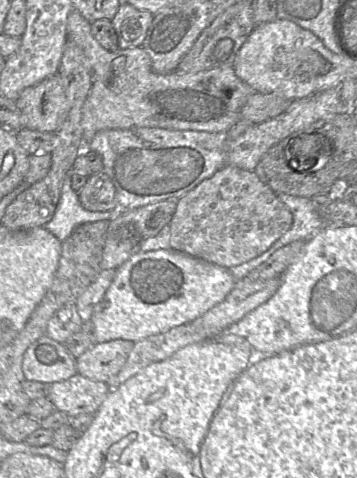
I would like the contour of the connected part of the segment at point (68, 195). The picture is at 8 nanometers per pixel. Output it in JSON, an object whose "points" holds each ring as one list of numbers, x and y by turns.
{"points":[[70,169,66,174,63,185,61,188,61,194,59,202,56,206,53,217,48,221,44,227,51,232,60,242,64,241,72,231,80,224,86,222,95,222,99,220,111,220,118,215,120,215,125,210,130,209,121,209,118,205,110,211,90,211,86,210,79,201,78,192,76,192,71,186,71,174,73,170]]}

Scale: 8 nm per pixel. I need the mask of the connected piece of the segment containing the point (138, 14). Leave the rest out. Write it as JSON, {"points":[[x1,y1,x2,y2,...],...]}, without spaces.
{"points":[[122,2,111,24,117,34,120,50,142,47,154,14]]}

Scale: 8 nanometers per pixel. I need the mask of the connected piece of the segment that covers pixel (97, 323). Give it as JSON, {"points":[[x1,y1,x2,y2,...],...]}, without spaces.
{"points":[[171,249,138,252,116,269,115,277,91,316,92,334,96,343,111,340,138,342,189,323,223,301,237,280,230,270]]}

